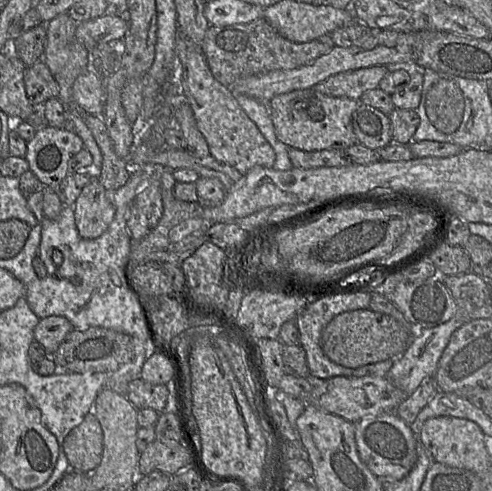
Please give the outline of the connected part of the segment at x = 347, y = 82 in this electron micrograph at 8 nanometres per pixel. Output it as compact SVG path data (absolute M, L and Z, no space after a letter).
M386 66L351 70L333 75L313 88L327 96L360 100L364 92L379 87L388 72Z

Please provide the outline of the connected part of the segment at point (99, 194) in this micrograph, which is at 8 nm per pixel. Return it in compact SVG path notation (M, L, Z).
M94 178L74 204L75 224L83 239L95 239L110 226L115 216L115 206L98 178Z

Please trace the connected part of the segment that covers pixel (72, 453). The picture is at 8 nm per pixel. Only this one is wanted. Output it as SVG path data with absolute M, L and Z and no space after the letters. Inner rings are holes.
M93 410L69 432L64 440L64 450L70 470L90 475L99 465L103 453L103 432Z

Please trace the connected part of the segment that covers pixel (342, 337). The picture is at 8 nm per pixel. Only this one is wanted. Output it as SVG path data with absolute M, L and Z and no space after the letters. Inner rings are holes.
M358 309L335 316L325 326L321 334L321 347L331 361L347 368L358 368L399 357L412 339L421 335L422 330L411 324L410 333L392 316L370 309Z

